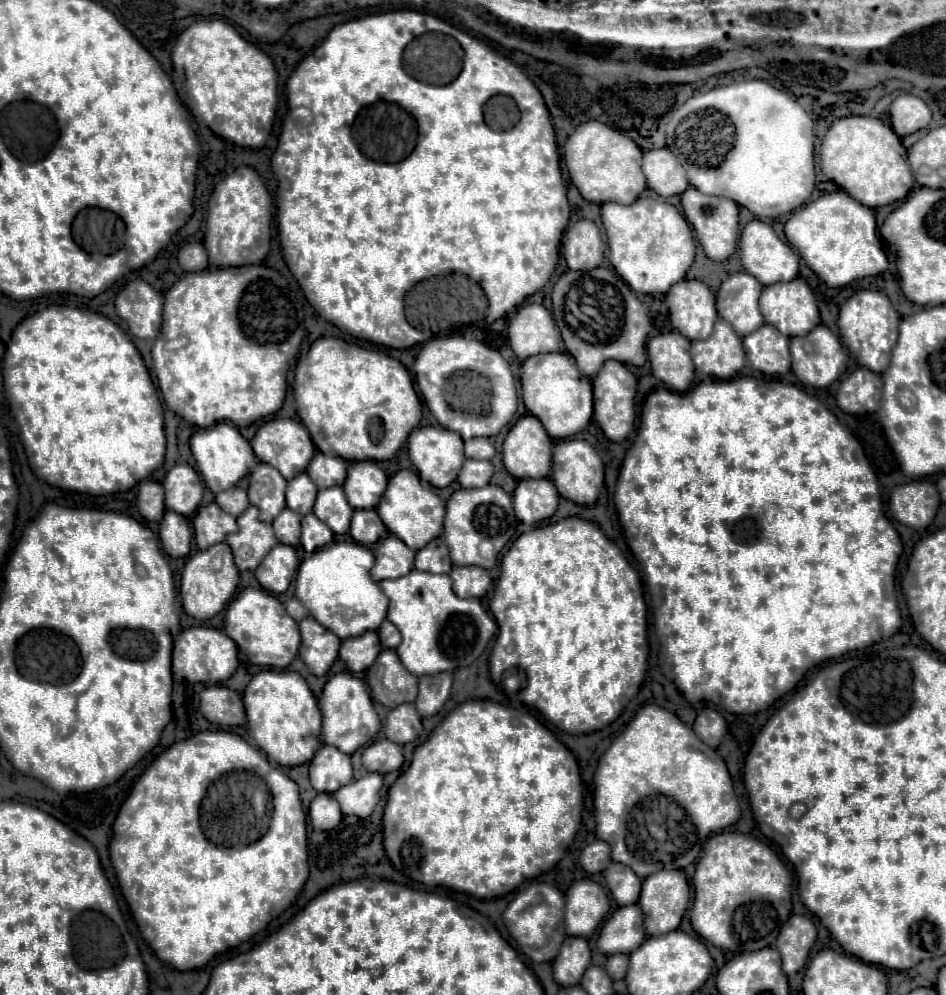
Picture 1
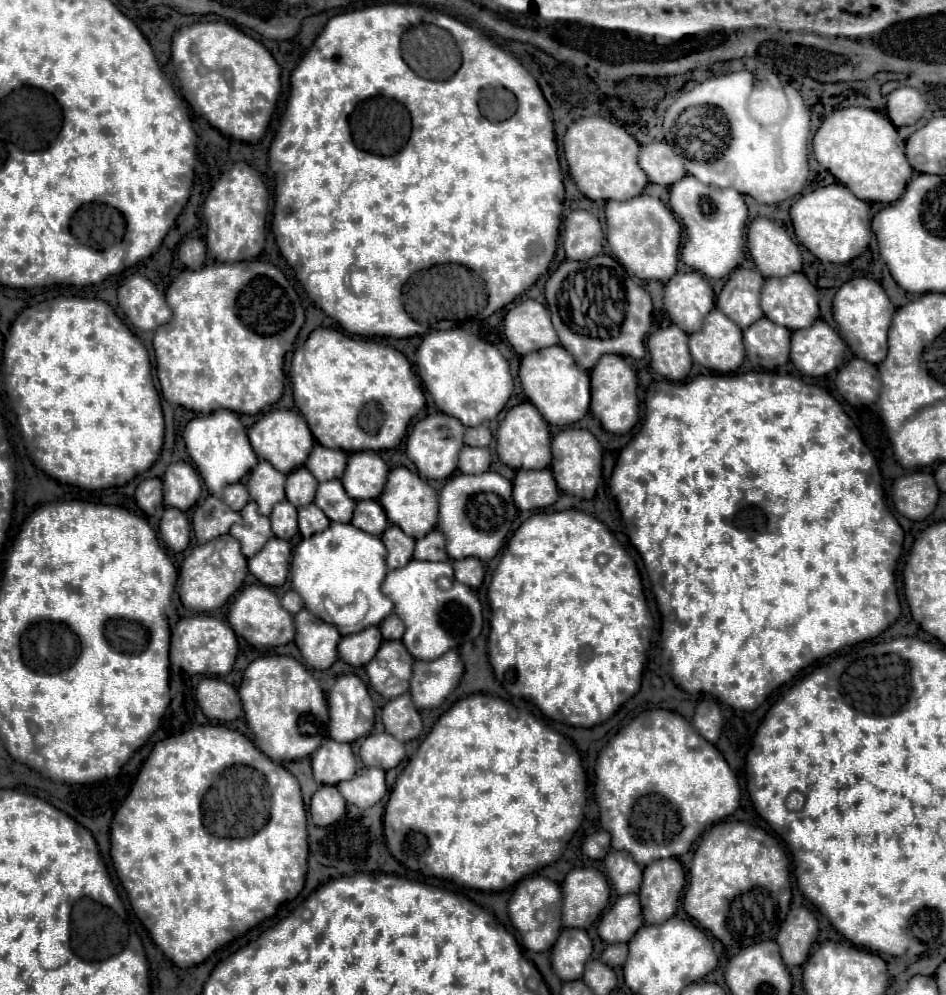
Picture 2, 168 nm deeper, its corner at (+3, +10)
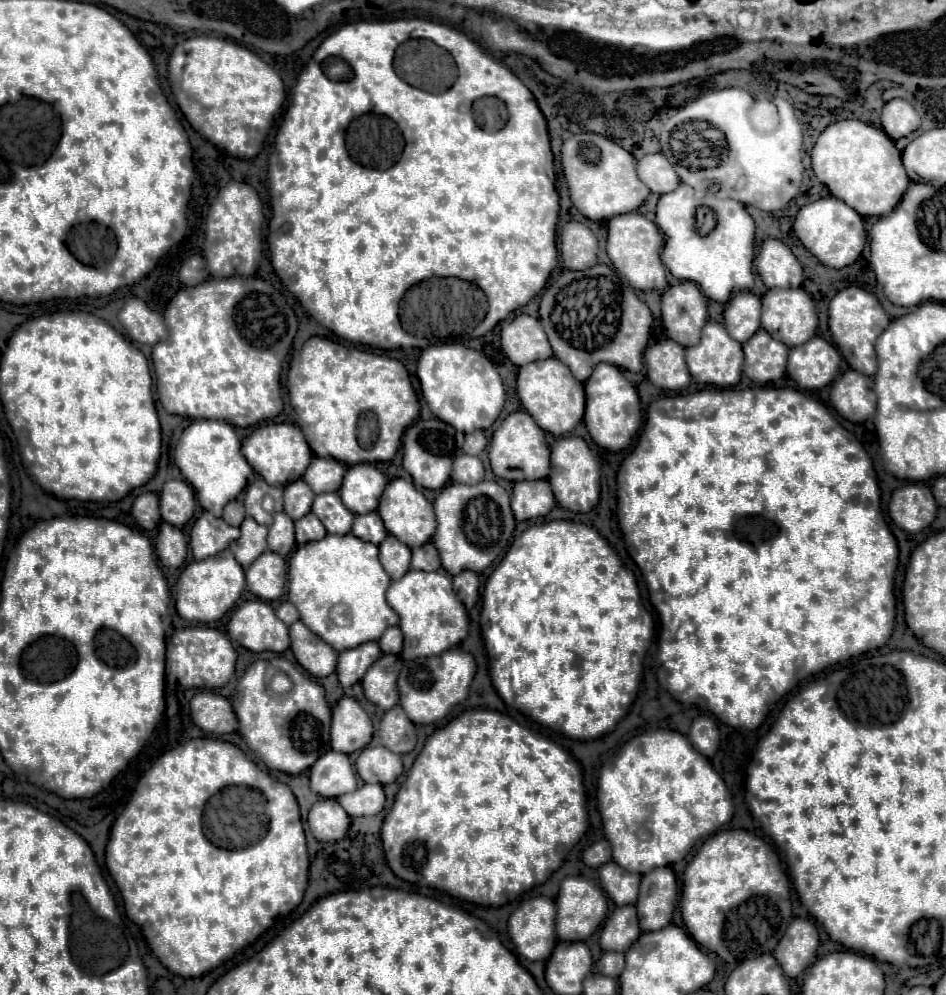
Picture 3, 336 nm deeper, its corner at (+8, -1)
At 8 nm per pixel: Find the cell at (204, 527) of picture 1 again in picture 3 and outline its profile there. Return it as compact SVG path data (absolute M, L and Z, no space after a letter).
M203 512L191 528L191 552L195 560L209 558L229 546L231 540L239 538L239 528L229 526L223 518Z

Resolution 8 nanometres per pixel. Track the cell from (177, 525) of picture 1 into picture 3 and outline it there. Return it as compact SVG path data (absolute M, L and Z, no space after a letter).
M163 522L159 528L155 548L157 548L157 556L163 566L179 568L187 558L185 534L177 526L167 524L167 522Z

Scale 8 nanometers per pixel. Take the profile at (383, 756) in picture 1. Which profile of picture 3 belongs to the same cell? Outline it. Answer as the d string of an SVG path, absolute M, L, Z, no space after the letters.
M369 746L365 748L357 762L357 774L369 784L391 784L403 772L401 756L385 750L385 746Z

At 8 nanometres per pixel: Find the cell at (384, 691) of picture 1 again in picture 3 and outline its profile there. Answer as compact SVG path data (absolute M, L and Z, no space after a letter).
M383 654L367 670L363 678L363 692L369 702L389 710L397 704L397 674L401 672L401 658L395 654Z

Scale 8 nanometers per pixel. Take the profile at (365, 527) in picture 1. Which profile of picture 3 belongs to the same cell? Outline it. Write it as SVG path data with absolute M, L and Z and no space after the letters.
M373 512L373 514L357 514L351 534L355 534L357 538L377 546L377 544L381 544L385 540L387 530L383 526L381 516L377 512Z

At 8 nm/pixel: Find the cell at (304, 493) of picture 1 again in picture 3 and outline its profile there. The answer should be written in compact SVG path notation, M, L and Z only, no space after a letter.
M295 480L289 486L283 488L283 502L285 502L285 514L289 514L293 520L305 516L311 510L315 494L303 480Z

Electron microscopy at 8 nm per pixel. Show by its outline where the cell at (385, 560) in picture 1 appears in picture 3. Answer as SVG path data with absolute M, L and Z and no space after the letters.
M387 536L385 542L379 546L381 552L381 564L385 572L391 576L391 580L399 580L409 570L411 550L403 542L399 542L395 536Z

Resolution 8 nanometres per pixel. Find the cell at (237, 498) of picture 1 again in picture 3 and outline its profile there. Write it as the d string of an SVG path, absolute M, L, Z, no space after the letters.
M233 500L233 502L229 502L225 506L223 520L229 522L231 526L239 526L243 522L243 518L245 518L245 508L243 508L243 504L239 500Z

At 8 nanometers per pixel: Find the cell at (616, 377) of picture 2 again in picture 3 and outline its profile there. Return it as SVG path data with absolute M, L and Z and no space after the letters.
M597 364L591 378L585 382L585 394L587 394L587 406L585 406L585 426L591 434L591 438L613 452L619 452L629 446L631 438L641 426L641 408L639 408L639 396L637 390L629 384L629 380L621 374L617 366L609 364Z

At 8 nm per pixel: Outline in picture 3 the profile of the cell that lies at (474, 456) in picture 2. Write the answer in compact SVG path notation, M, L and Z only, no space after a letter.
M461 454L453 462L453 482L465 482L465 484L477 484L483 480L483 464L475 456Z

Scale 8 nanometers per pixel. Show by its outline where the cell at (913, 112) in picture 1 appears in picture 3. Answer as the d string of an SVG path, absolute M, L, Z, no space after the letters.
M895 98L883 106L881 126L889 134L889 138L897 140L897 138L909 136L913 130L917 130L921 126L921 116L909 102Z

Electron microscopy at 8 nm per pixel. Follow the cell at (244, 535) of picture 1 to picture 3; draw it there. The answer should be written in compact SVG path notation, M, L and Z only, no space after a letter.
M247 516L241 524L241 536L229 544L229 550L237 562L247 568L257 556L267 550L267 526L261 526Z

